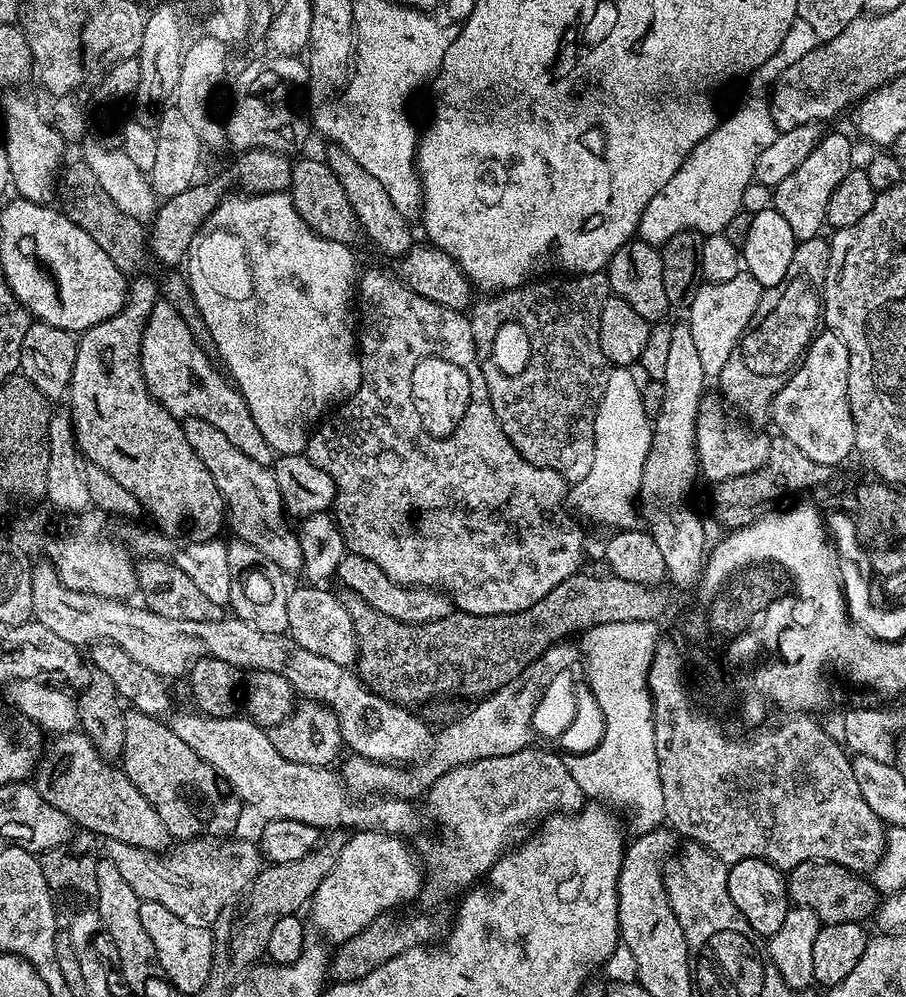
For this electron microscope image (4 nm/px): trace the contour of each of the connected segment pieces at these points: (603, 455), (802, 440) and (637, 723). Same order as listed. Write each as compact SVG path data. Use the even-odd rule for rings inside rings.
M616 366L609 371L604 393L596 408L594 426L594 462L590 462L590 474L571 485L571 503L572 500L576 503L575 511L585 521L616 524L612 526L620 530L635 528L638 524L638 489L650 454L654 424L643 410L643 394L634 386L627 367Z
M821 331L812 340L800 369L778 390L770 405L775 431L790 438L806 458L837 466L856 447L854 418L848 405L848 351L833 332Z
M634 620L599 624L583 633L582 666L584 664L585 670L588 671L587 684L592 688L607 724L600 744L594 746L592 750L563 757L566 770L570 770L574 782L578 782L585 797L598 802L607 802L613 809L616 807L629 812L632 815L633 833L636 834L649 832L665 823L662 782L658 774L658 754L654 738L652 691L648 688L648 671L658 643L656 627L657 625L651 620Z

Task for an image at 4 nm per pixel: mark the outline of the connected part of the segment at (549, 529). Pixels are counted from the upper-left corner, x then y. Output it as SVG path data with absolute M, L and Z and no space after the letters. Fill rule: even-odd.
M376 268L370 269L369 272L361 271L359 273L358 316L359 319L360 316L364 319L364 325L361 328L359 325L358 328L358 351L360 354L360 369L362 370L360 385L353 396L349 396L347 400L343 401L309 435L306 455L322 470L326 470L326 474L330 474L330 478L336 484L334 519L340 526L340 533L344 535L345 545L355 555L362 558L370 558L375 564L382 566L382 570L390 579L397 580L399 584L405 586L431 586L433 589L443 590L450 597L451 603L453 600L457 604L455 607L459 611L468 612L472 616L497 616L498 614L510 614L518 610L526 610L530 606L534 606L534 602L546 598L546 594L550 594L550 590L554 590L554 586L566 582L566 578L577 575L581 571L580 559L584 556L584 532L580 529L581 521L571 511L568 513L564 509L564 500L566 504L566 481L550 468L538 470L537 464L531 464L530 466L526 466L526 463L522 464L518 460L518 454L514 454L515 448L510 448L510 438L504 433L498 418L494 414L492 403L486 390L486 378L482 378L482 370L476 357L471 319L464 312L455 312L453 308L447 308L441 304L434 303L433 300L422 298L414 290L407 288L403 280L397 278L393 273L392 276L388 272L379 272ZM427 356L437 356L440 359L446 359L448 362L454 362L455 366L460 366L463 373L469 376L470 382L470 398L472 401L468 411L461 418L455 433L440 439L432 436L423 428L411 396L411 375L414 371L414 366L417 366L418 362L426 359ZM480 554L492 554L490 562L496 566L496 572L510 572L508 578L512 578L512 572L514 572L514 588L510 588L510 590L514 590L514 596L508 594L508 600L502 600L504 606L500 606L500 600L490 600L490 592L492 592L492 598L494 598L496 588L488 590L488 594L486 594L486 590L478 590L478 588L474 590L474 584L482 584L478 580L474 582L474 576L472 576L474 572L480 572L480 558L482 558Z

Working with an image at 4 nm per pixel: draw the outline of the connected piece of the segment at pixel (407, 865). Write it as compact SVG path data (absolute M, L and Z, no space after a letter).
M353 831L351 835L345 839L344 848L340 852L340 857L338 862L334 866L334 870L330 874L326 874L326 878L322 878L322 886L318 886L318 890L314 895L312 895L310 901L310 909L312 908L312 924L325 936L328 940L333 940L333 945L339 946L347 942L350 938L354 938L360 933L363 928L370 926L376 921L381 914L387 913L389 911L388 907L391 904L404 904L407 900L412 899L420 890L422 890L422 885L425 883L426 876L422 871L421 861L403 844L405 842L399 835L392 835L390 833L377 832L377 831Z

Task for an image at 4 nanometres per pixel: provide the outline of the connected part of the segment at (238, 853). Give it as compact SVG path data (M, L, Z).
M216 838L185 840L171 849L172 856L109 840L106 858L118 866L122 878L126 878L140 901L159 902L166 910L178 914L178 918L199 928L208 928L215 924L226 906L237 903L247 893L248 885L262 867L259 847L253 841L251 844L248 840L236 839L228 838L223 842Z

